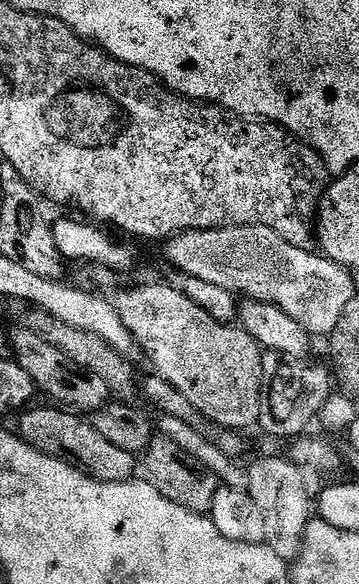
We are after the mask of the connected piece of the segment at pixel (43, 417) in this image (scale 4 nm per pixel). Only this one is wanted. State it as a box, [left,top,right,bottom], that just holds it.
[18,406,137,484]

